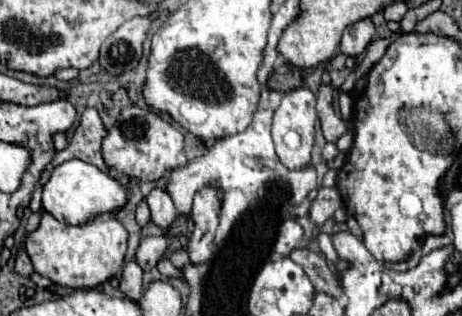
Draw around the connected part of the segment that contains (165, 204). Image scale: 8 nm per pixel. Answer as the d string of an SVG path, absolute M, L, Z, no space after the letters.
M154 188L148 196L148 206L150 206L150 212L152 212L152 222L158 224L160 228L170 228L170 224L176 220L178 212L176 212L176 206L170 198L170 194L162 188Z

